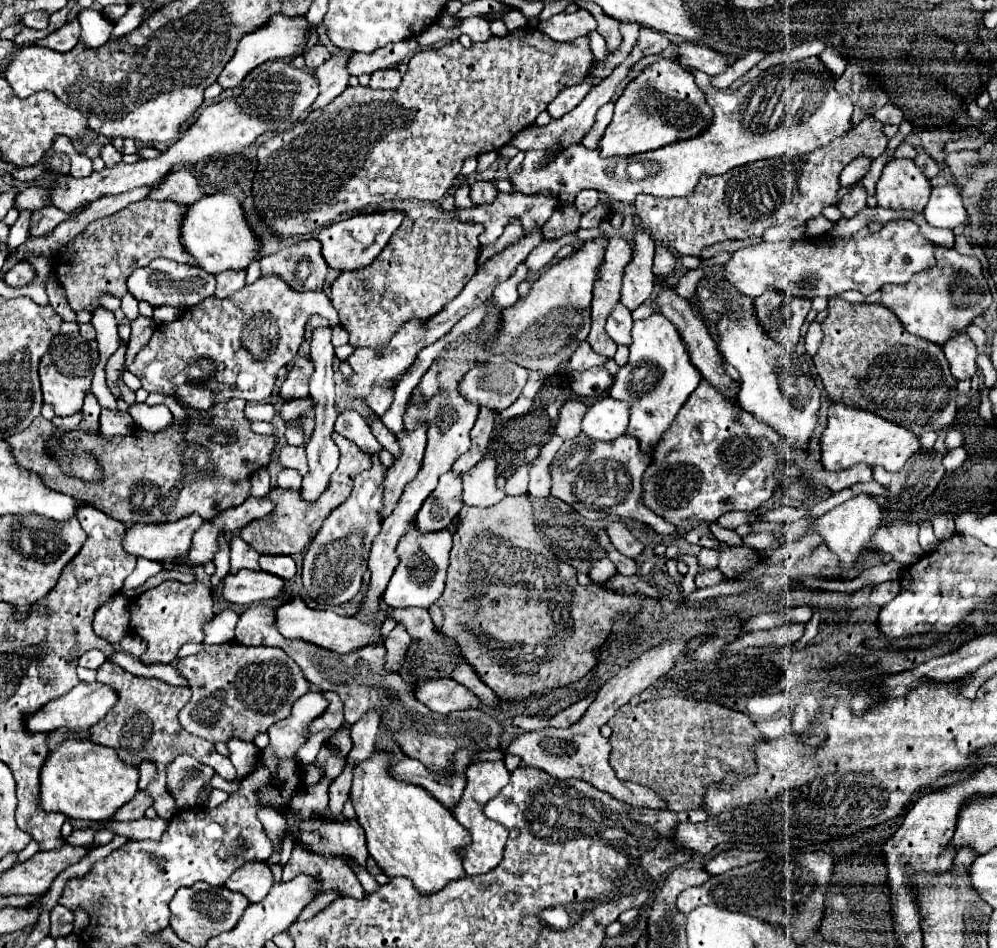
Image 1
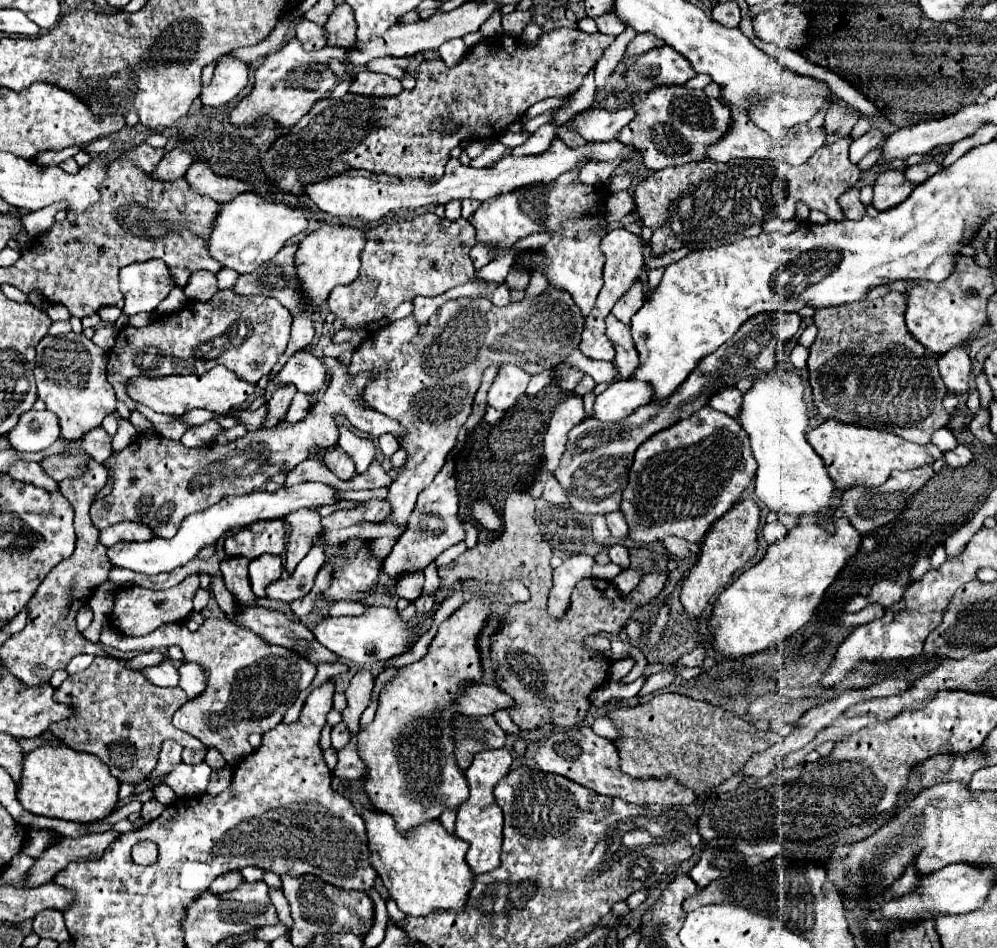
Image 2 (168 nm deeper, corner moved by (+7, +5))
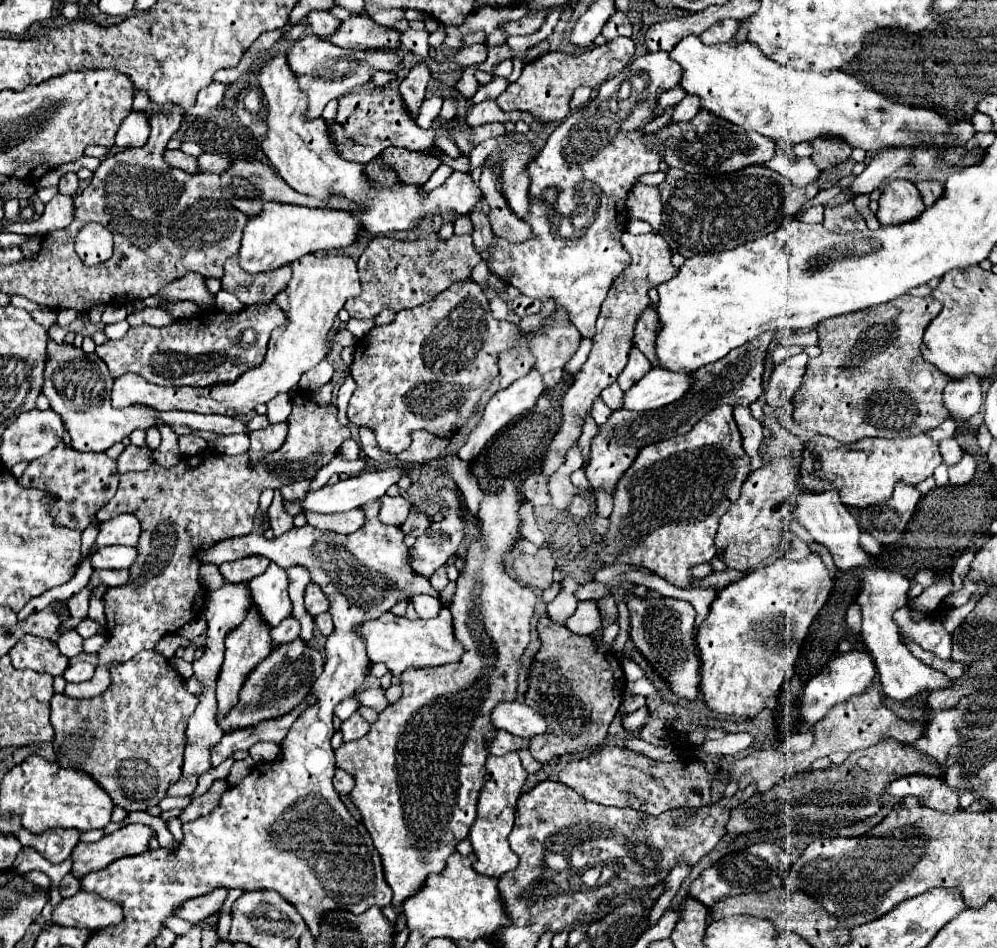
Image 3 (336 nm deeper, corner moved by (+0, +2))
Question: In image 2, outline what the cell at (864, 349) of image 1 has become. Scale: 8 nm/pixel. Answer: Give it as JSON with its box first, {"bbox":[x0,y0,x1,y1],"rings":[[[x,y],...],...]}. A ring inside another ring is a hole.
{"bbox":[807,293,949,445],"rings":[[[889,293],[873,301],[861,299],[857,303],[847,303],[841,307],[817,309],[813,323],[817,325],[819,333],[809,349],[807,371],[809,385],[813,389],[813,405],[819,417],[889,431],[919,445],[927,445],[933,431],[947,425],[949,415],[941,405],[947,389],[939,375],[935,355],[921,347],[921,343],[917,343],[905,327],[903,293]]]}

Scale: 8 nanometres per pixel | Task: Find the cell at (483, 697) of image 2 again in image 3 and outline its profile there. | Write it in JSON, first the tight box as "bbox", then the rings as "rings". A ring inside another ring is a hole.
{"bbox":[490,700,546,738],"rings":[[[516,700],[500,702],[490,714],[490,722],[494,728],[508,730],[522,738],[530,738],[532,734],[542,734],[542,730],[546,728],[544,718],[534,708]]]}

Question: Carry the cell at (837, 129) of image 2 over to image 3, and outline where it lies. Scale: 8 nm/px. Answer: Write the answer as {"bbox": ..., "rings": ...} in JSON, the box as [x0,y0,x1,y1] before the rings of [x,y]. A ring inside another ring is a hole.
{"bbox":[812,138,852,170],"rings":[[[816,138],[812,142],[814,152],[812,152],[812,160],[818,164],[820,170],[828,170],[840,162],[846,162],[850,158],[852,146],[846,144],[844,140],[840,142],[840,138]]]}

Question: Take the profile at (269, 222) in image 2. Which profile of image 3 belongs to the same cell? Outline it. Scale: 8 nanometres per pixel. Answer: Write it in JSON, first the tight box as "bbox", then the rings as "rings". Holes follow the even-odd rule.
{"bbox":[238,202,360,274],"rings":[[[264,202],[260,214],[250,216],[244,228],[242,244],[238,250],[238,264],[248,274],[268,272],[284,264],[292,264],[294,258],[300,258],[310,252],[330,252],[336,248],[350,246],[360,230],[360,222],[356,222],[356,218],[352,218],[352,214],[348,212],[282,202]]]}

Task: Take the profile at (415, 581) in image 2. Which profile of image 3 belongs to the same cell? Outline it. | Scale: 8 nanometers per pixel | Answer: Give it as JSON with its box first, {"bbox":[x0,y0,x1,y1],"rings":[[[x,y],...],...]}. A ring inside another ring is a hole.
{"bbox":[412,594,440,618],"rings":[[[428,594],[414,596],[412,598],[412,604],[414,604],[414,608],[416,608],[416,612],[418,612],[420,618],[432,618],[432,616],[436,616],[440,612],[438,598],[432,598]]]}

